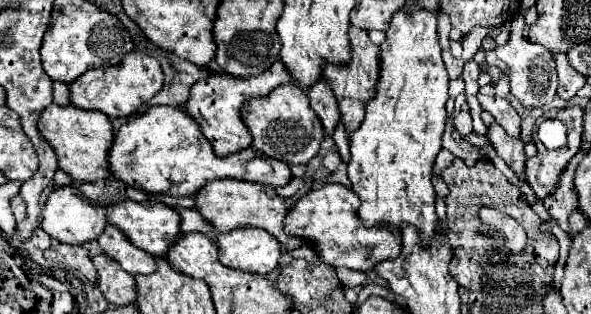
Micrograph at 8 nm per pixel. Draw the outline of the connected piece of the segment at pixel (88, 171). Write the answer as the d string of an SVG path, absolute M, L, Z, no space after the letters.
M51 104L39 118L39 132L55 148L59 168L65 170L77 182L97 182L111 178L109 150L113 146L113 124L99 110L79 110L75 106Z

